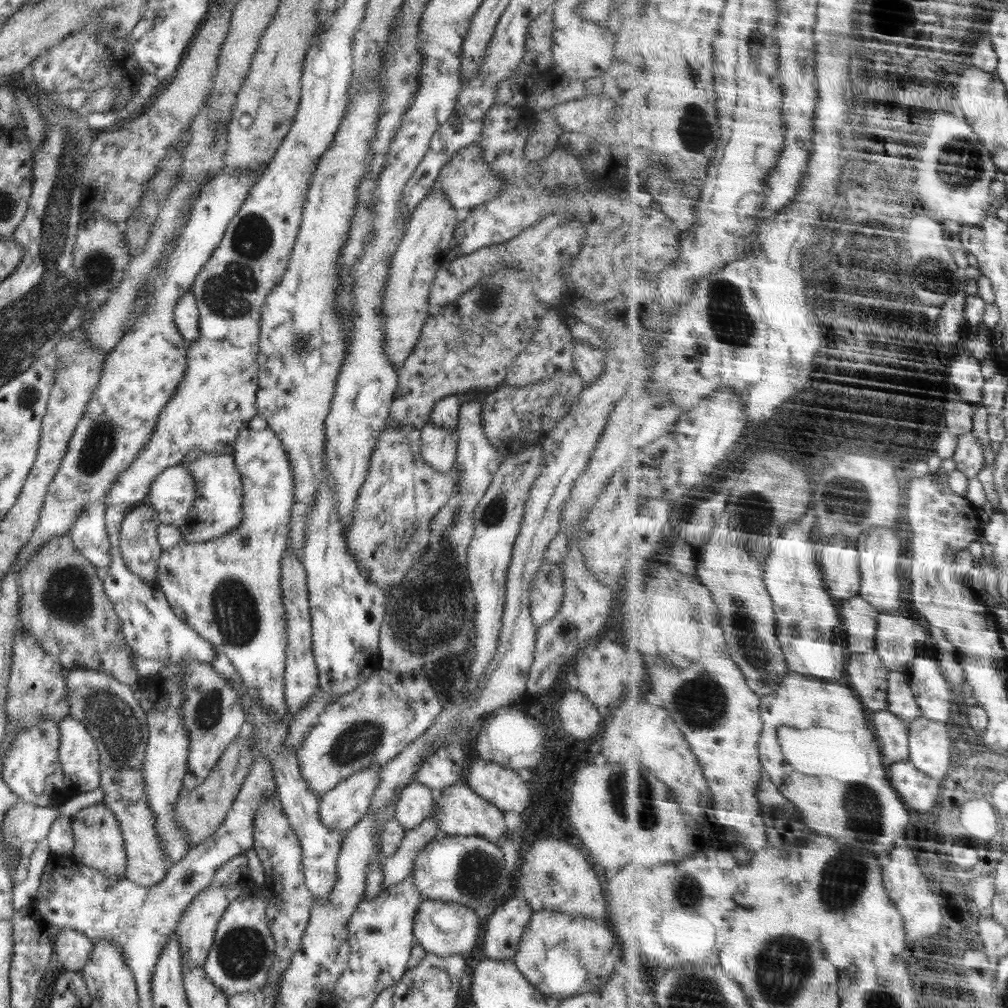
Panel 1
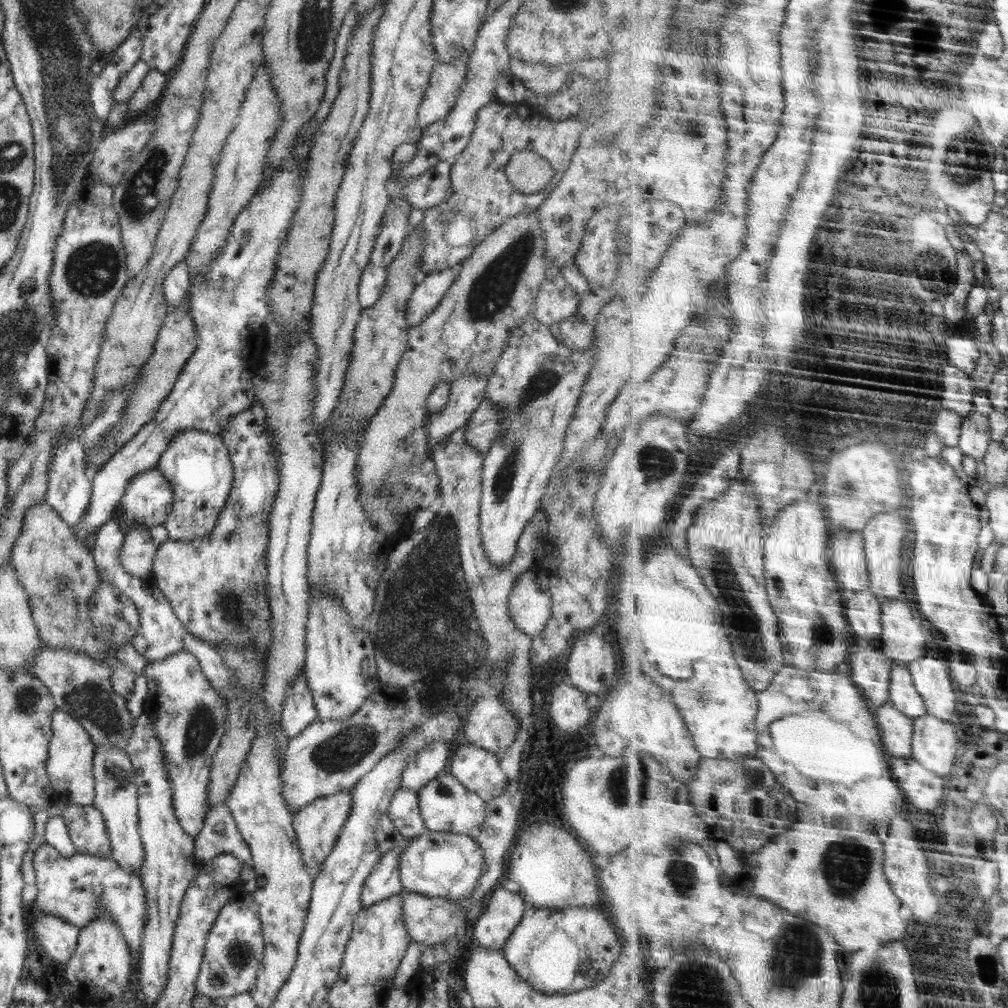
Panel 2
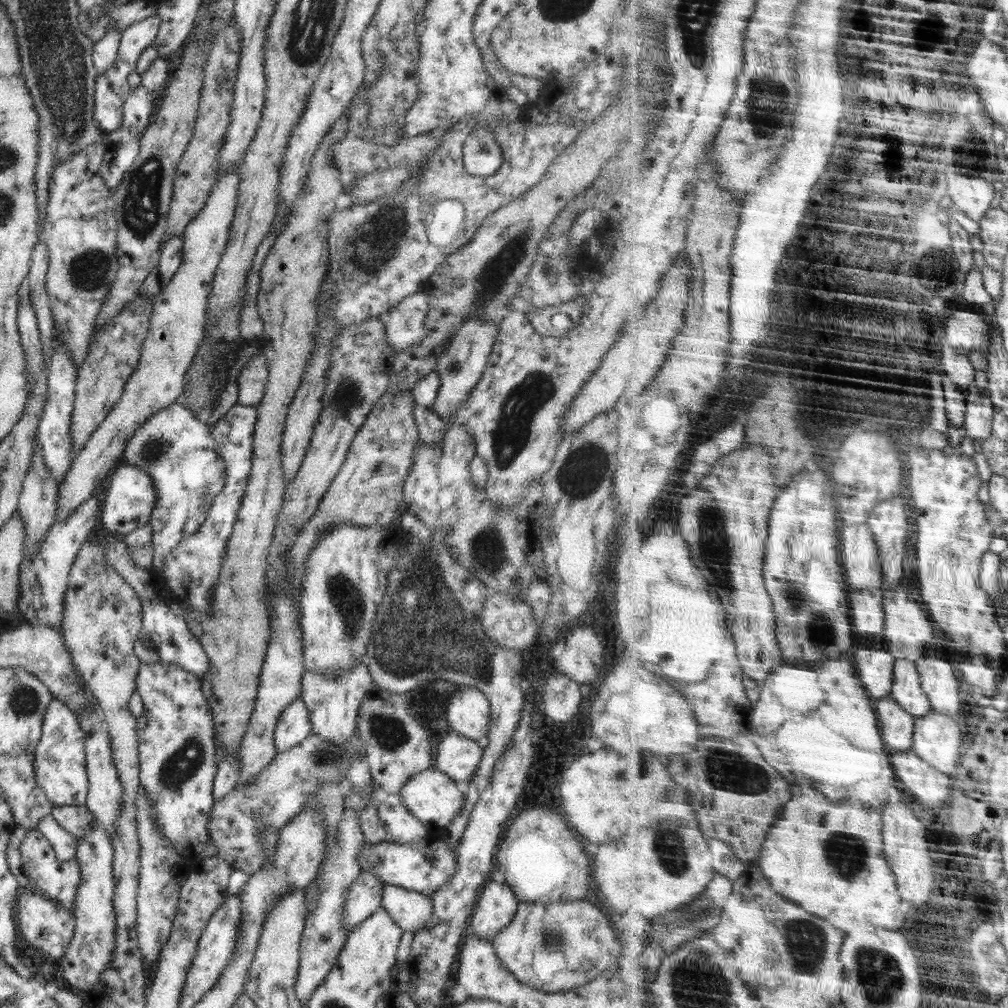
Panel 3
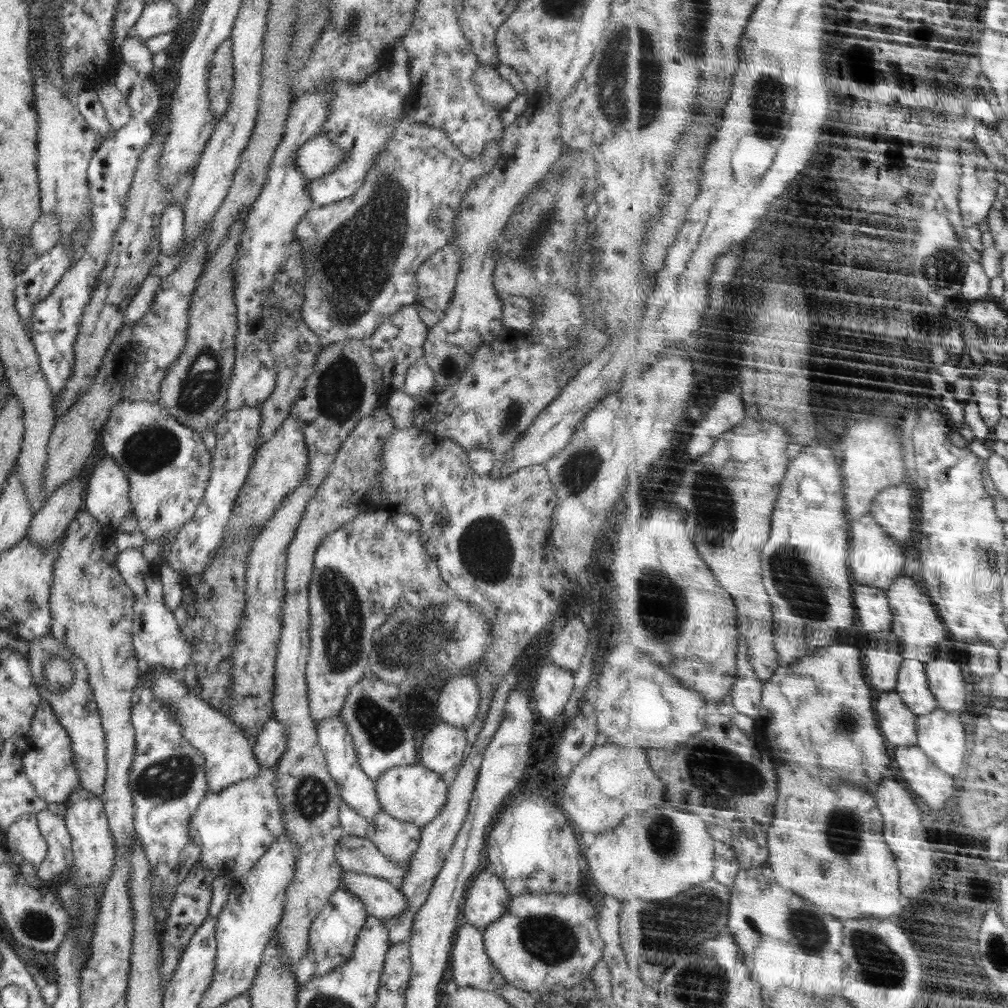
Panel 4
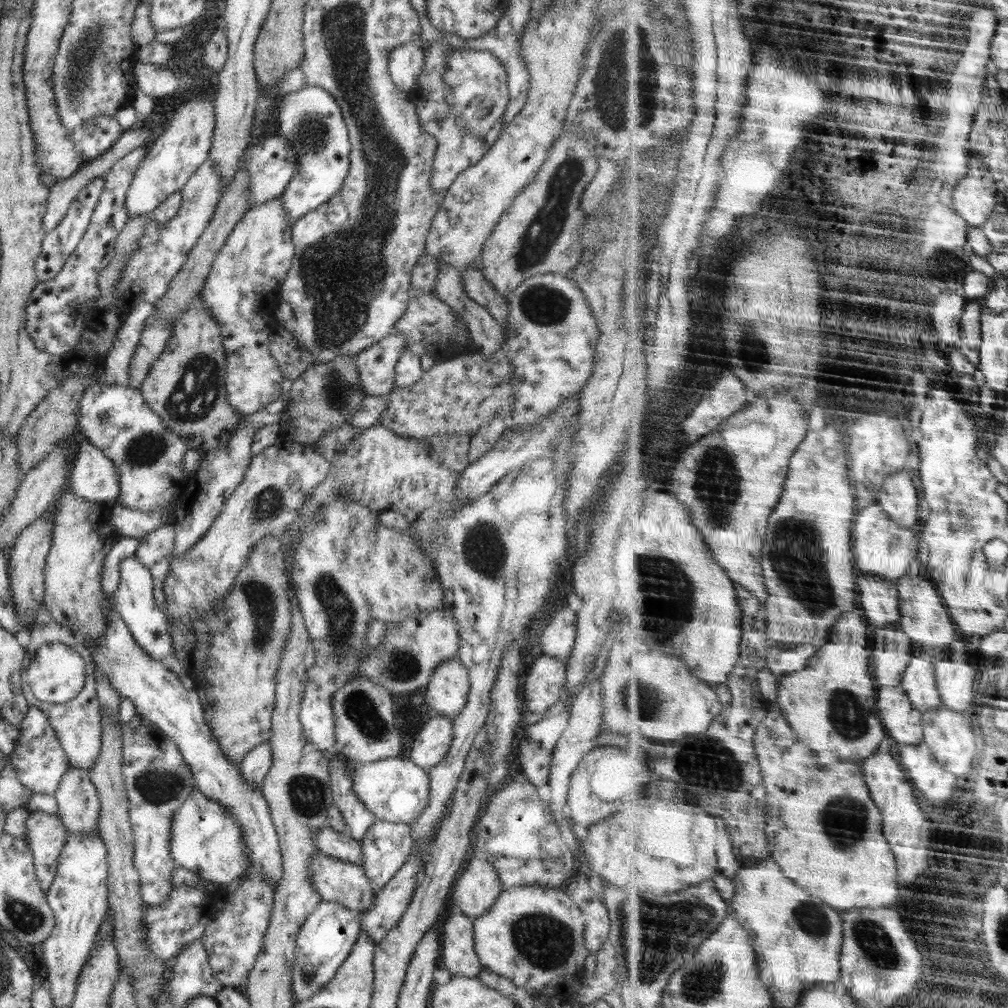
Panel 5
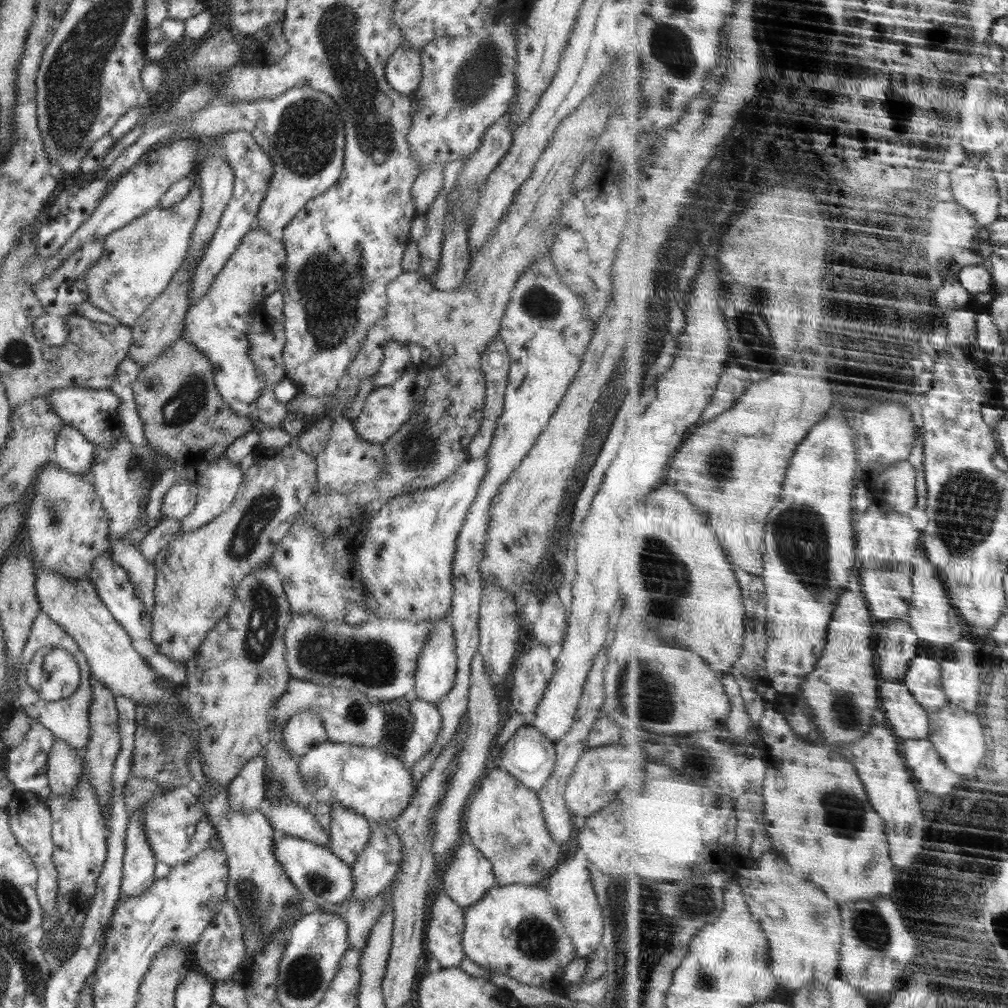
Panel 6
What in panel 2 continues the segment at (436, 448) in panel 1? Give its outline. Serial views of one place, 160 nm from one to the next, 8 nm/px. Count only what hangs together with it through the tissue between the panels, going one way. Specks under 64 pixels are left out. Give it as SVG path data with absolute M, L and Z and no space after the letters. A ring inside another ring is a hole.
M462 375L451 382L449 401L444 408L431 413L427 423L430 450L468 422L484 399L486 385L487 380L482 375Z

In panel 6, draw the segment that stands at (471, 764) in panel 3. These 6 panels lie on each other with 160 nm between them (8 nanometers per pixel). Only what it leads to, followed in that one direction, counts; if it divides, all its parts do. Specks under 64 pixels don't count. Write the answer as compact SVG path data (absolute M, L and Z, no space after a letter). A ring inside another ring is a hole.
M411 695L410 714L415 719L412 732L404 746L404 762L409 765L417 763L437 741L438 733L442 728L442 715L434 704L418 699Z

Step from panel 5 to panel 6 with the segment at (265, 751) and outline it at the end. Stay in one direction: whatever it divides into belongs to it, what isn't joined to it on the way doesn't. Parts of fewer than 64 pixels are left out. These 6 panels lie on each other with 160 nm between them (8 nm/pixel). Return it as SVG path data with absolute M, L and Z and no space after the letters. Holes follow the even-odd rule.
M264 754L256 755L250 762L240 769L240 772L227 785L229 805L234 812L250 811L261 808L263 798L266 796L266 782L264 772L266 770Z

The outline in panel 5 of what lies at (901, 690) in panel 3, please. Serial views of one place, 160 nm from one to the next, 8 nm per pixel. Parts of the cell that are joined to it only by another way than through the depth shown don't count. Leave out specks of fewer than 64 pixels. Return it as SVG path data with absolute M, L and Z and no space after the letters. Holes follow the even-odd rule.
M922 657L914 658L914 662L910 664L910 670L906 672L904 684L901 686L906 688L912 702L924 714L944 704L938 692L936 664L932 660L925 660Z

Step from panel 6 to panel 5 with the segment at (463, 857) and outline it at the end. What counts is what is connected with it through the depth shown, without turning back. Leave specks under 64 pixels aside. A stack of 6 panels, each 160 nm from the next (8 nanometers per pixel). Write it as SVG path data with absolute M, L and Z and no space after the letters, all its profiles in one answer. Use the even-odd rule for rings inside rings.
M473 857L455 880L452 900L456 910L474 919L485 913L501 892L495 868L486 859Z

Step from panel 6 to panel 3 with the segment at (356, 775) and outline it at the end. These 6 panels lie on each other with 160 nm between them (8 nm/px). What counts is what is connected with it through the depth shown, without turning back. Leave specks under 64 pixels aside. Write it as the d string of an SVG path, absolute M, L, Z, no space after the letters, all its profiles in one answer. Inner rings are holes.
M434 766L413 774L399 790L406 808L429 830L444 828L460 812L465 794L456 787L456 781Z

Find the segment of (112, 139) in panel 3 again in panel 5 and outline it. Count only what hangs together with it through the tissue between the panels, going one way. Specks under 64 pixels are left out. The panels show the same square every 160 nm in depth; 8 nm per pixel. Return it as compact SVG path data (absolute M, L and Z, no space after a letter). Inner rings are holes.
M138 146L138 149L126 154L102 176L105 178L104 188L83 239L60 272L52 280L38 282L31 292L26 307L26 328L30 338L42 352L63 356L81 342L81 336L87 331L85 323L100 295L98 275L110 264L111 258L114 258L118 235L128 223L128 211L124 206L126 191L146 154L147 146Z

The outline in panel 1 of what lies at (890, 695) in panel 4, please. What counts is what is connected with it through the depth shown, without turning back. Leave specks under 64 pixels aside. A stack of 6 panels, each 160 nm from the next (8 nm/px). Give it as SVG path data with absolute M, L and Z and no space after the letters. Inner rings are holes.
M890 709L874 714L872 721L878 731L878 740L886 755L886 764L910 760L911 756L911 723L899 718Z

